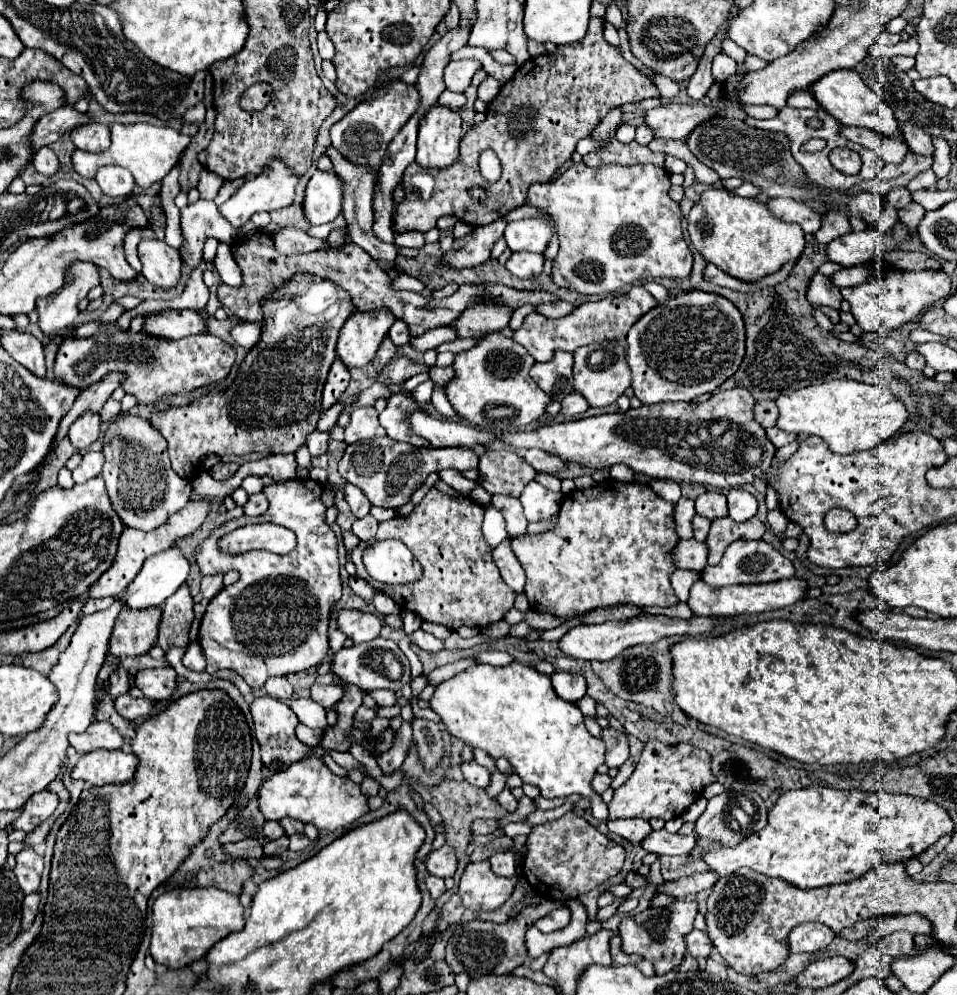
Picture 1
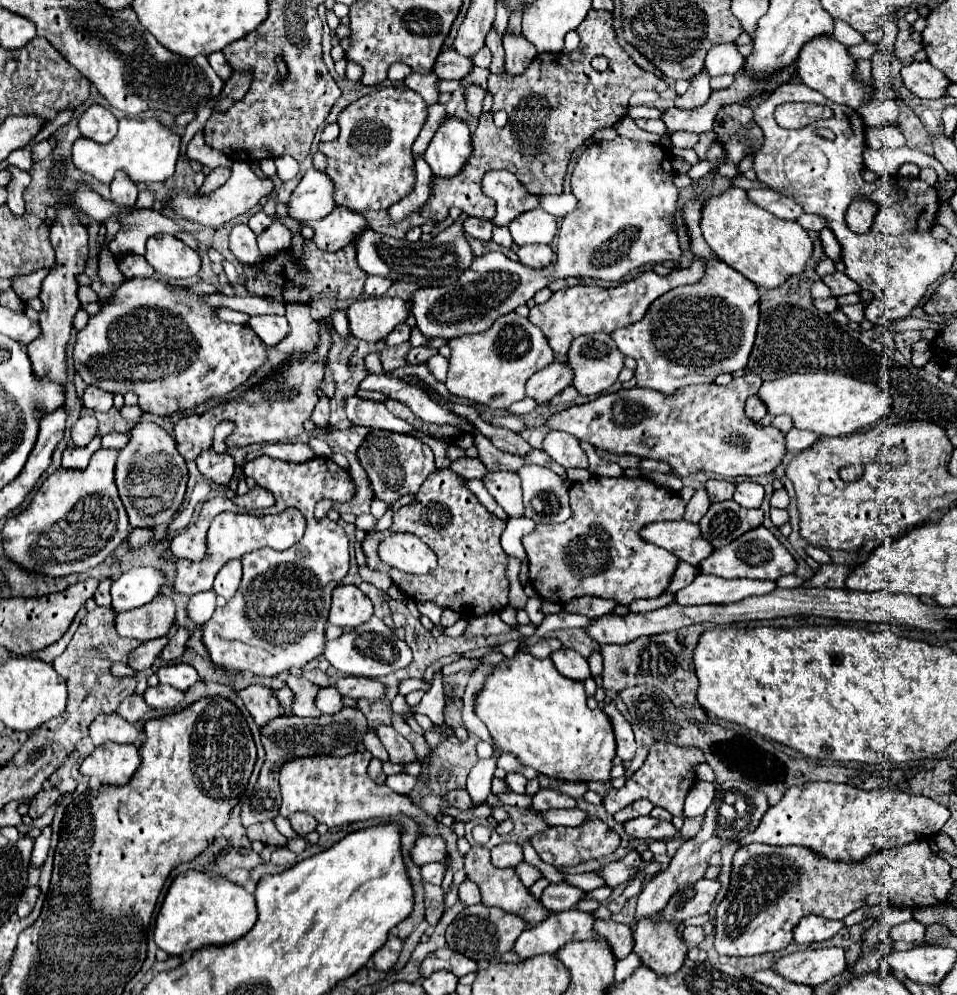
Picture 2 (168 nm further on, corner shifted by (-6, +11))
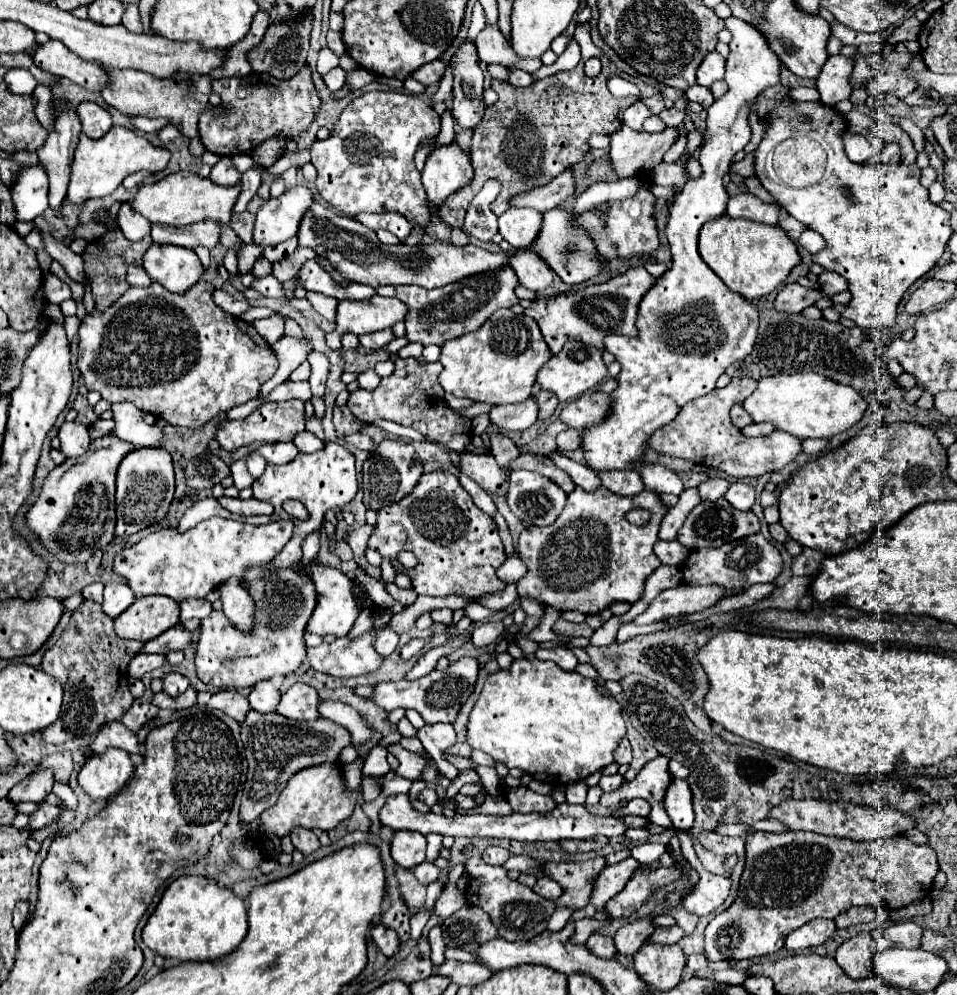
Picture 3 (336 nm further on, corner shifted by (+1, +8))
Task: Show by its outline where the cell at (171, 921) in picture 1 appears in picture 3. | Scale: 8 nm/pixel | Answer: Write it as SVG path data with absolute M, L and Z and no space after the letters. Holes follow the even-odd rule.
M181 876L161 896L155 912L147 920L143 928L143 942L163 958L175 958L179 962L207 962L217 960L231 954L247 934L247 910L239 896L235 896L227 888L219 888L217 884L207 882L201 876Z

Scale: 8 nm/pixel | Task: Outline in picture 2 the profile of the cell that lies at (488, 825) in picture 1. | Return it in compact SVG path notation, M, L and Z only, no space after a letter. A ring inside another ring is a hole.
M450 791L448 795L446 795L446 799L448 799L448 803L452 805L452 807L458 807L458 809L470 809L472 807L472 801L470 801L470 797L464 793L464 791Z

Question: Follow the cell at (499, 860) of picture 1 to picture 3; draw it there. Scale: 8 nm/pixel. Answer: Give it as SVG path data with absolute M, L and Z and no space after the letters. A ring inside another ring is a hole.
M489 846L489 848L485 848L485 852L483 852L483 860L485 862L489 862L489 864L505 864L507 860L509 860L509 856L511 856L511 852L507 850L507 848L503 848L503 846Z

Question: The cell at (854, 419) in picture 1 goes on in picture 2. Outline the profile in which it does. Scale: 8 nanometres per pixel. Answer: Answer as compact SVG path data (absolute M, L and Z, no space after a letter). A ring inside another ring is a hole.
M804 373L788 375L762 383L758 395L764 399L770 415L790 415L796 429L808 429L818 435L850 435L862 427L878 423L890 413L890 397L874 383L858 381L842 373Z

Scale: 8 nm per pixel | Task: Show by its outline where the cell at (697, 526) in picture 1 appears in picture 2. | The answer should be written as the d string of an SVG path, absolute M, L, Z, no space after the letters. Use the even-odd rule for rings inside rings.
M698 489L698 491L694 493L694 497L692 497L692 499L688 501L688 505L686 505L684 519L686 519L686 521L692 521L692 523L698 523L698 521L704 517L704 513L708 511L708 507L710 507L710 499L708 499L706 491L704 491L704 489Z

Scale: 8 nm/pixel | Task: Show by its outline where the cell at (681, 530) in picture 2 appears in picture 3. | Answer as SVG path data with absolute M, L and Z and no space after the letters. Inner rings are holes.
M659 540L655 544L655 554L661 560L661 564L681 566L681 562L685 562L685 558L689 556L689 550L685 550L685 546L681 546L677 540L671 540L671 542Z

